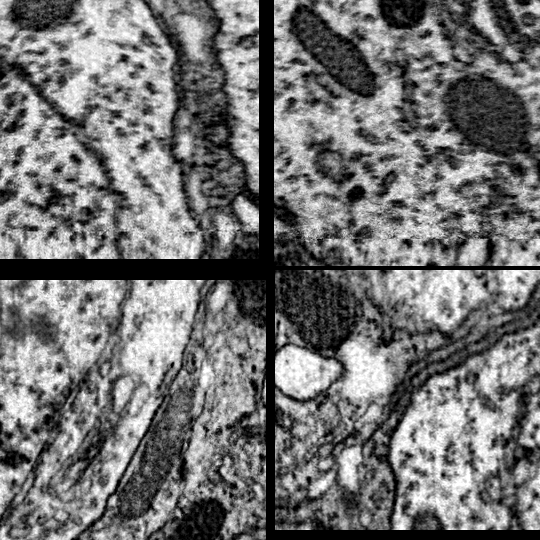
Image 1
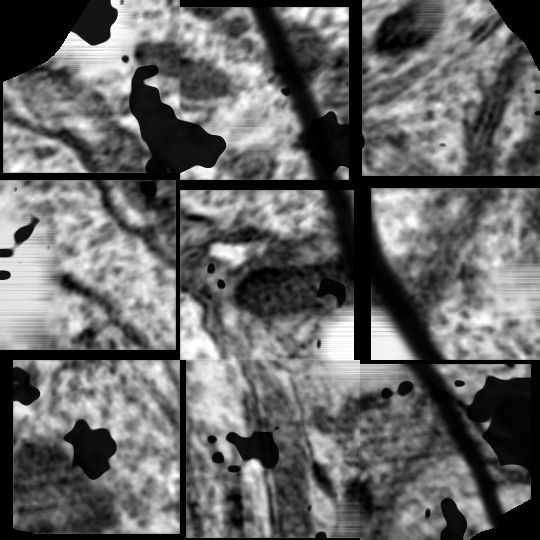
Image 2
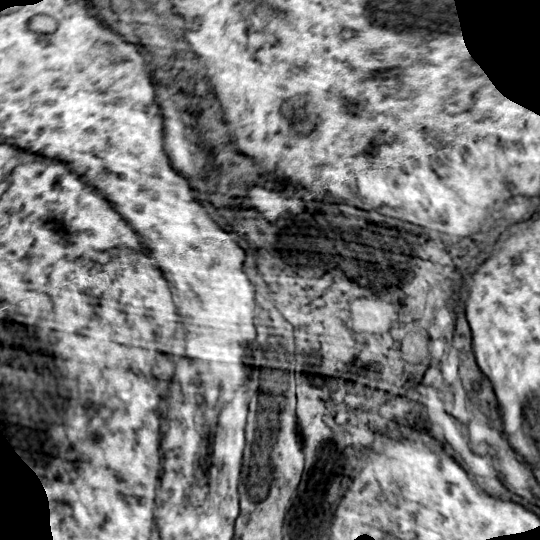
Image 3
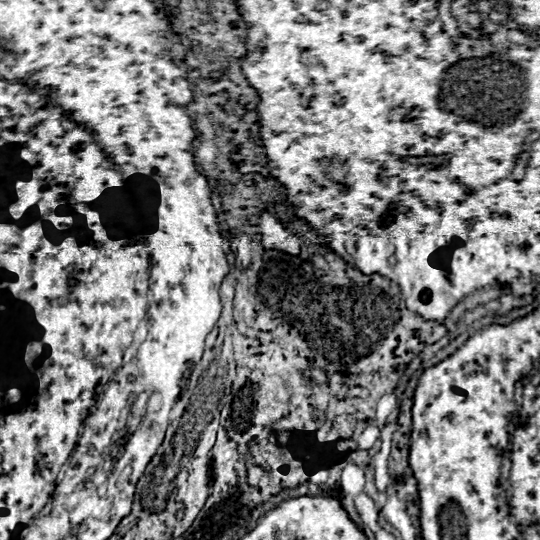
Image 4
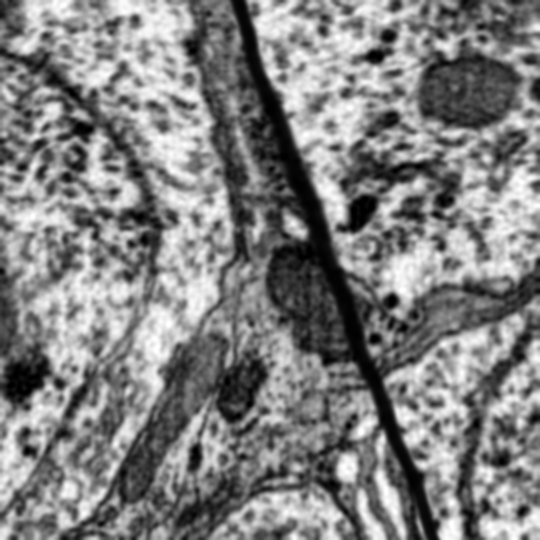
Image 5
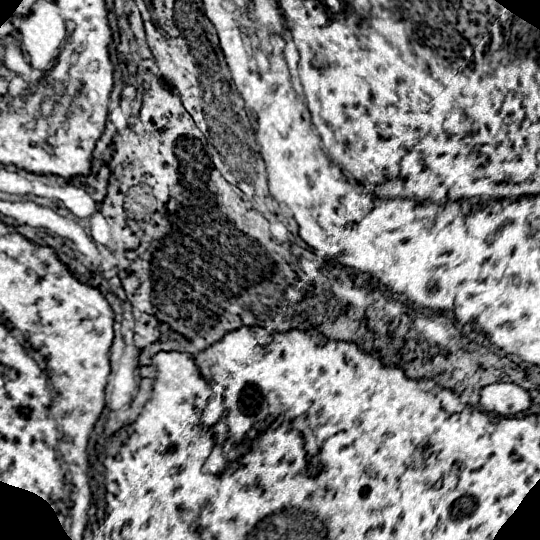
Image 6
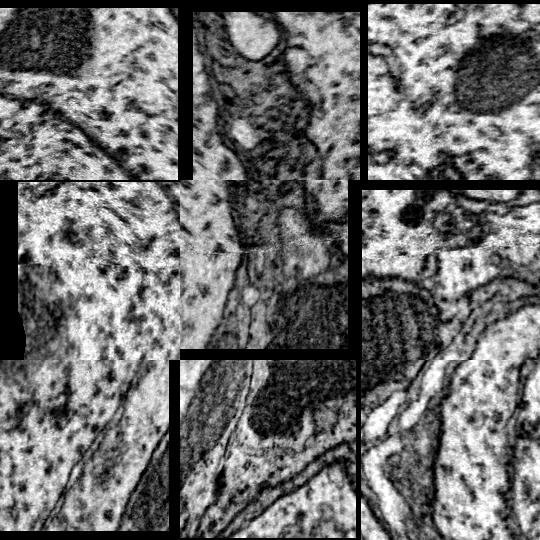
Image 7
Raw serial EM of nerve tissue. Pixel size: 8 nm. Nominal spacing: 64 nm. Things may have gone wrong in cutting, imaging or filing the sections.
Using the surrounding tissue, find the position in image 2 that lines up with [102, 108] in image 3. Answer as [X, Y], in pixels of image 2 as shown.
[32, 195]

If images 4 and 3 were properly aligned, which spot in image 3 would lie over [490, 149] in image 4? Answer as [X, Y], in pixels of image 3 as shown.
[446, 49]

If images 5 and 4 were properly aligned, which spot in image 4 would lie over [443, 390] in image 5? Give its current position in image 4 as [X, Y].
[476, 384]

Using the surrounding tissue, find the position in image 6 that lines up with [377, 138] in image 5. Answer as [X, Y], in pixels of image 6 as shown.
[298, 453]

